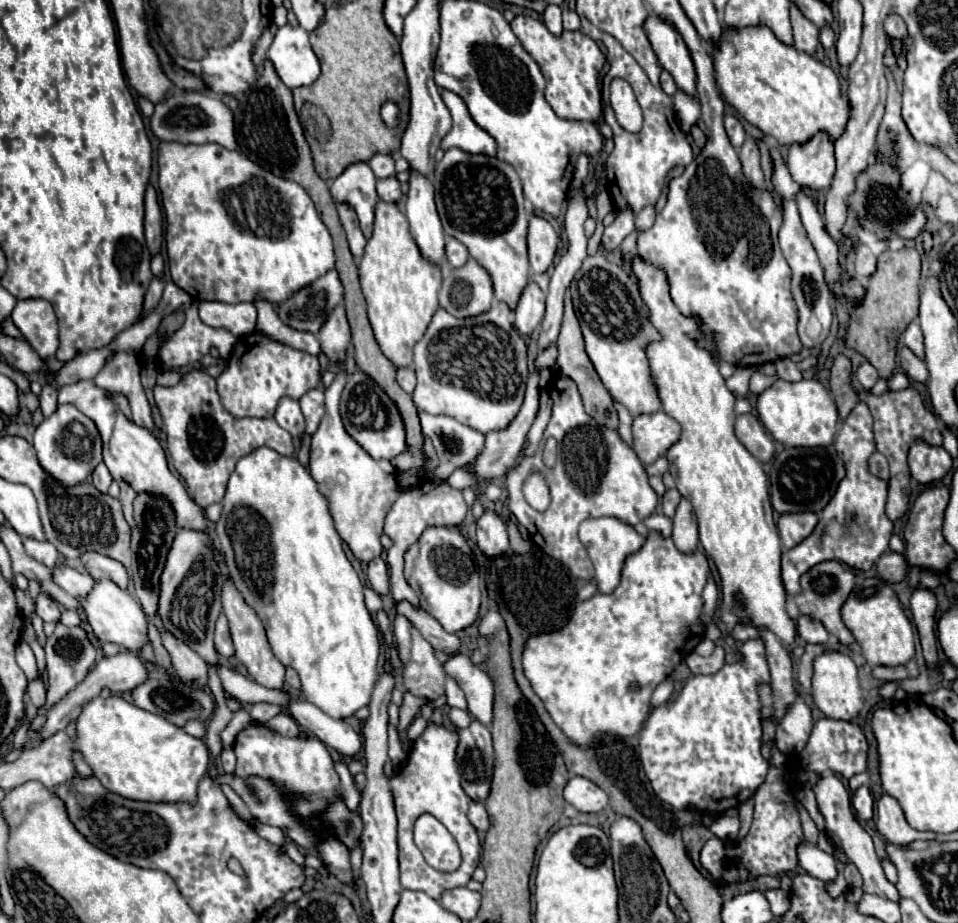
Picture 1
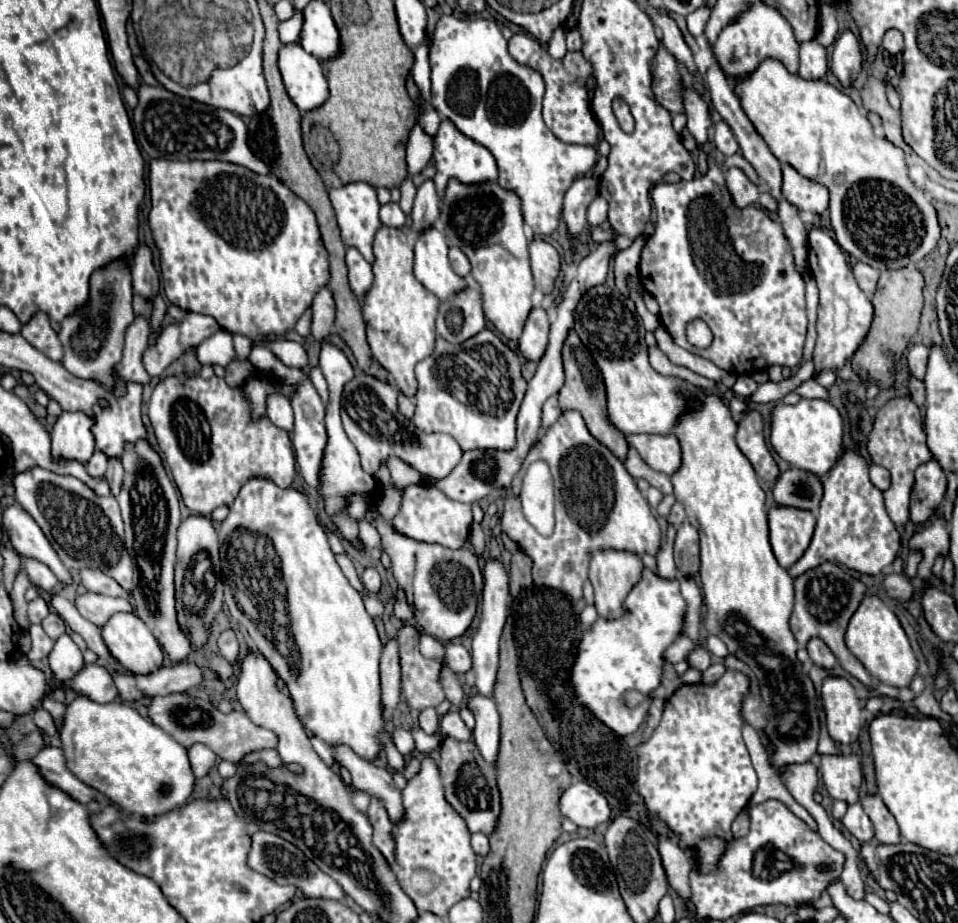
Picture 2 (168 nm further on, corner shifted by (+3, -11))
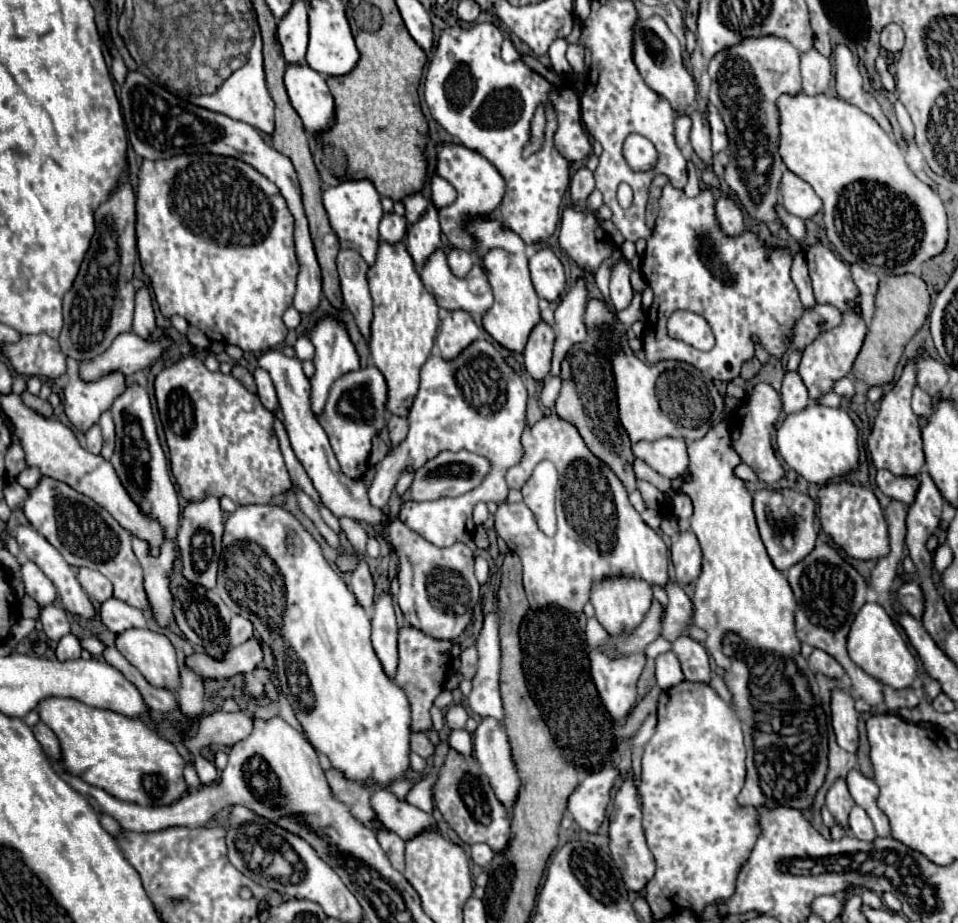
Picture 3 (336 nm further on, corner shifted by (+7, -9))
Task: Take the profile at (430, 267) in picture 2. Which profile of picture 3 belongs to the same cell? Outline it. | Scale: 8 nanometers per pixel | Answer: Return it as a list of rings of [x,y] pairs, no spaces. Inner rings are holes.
[[[437,249],[429,255],[427,263],[423,267],[419,267],[419,277],[425,285],[425,289],[435,297],[437,305],[443,309],[449,309],[449,311],[463,309],[463,311],[469,311],[473,317],[481,317],[493,305],[493,293],[491,293],[491,285],[487,281],[485,271],[479,265],[473,265],[473,269],[469,271],[467,277],[463,277],[463,279],[455,277],[447,265],[443,249]]]

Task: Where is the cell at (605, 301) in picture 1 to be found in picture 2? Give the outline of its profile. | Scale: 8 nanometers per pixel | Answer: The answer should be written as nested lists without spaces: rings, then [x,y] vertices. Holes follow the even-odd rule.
[[[593,287],[581,299],[575,315],[575,333],[593,353],[607,389],[609,419],[621,433],[655,433],[667,435],[687,411],[699,411],[703,393],[699,387],[679,379],[659,375],[647,361],[645,327],[629,297],[623,297],[615,287]]]

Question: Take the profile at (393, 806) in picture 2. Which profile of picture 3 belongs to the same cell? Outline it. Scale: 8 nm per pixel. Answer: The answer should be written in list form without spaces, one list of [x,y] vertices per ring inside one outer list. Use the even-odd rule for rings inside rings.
[[[377,783],[371,785],[371,807],[377,819],[405,841],[427,827],[435,827],[435,819],[429,813],[397,799],[391,791],[385,791],[385,787],[377,787]]]

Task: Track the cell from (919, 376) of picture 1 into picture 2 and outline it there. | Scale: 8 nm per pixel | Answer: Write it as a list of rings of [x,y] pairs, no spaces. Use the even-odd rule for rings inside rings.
[[[911,379],[909,381],[909,393],[911,393],[911,399],[919,405],[919,407],[923,407],[925,405],[925,385],[923,385],[923,381],[919,381],[919,379]]]

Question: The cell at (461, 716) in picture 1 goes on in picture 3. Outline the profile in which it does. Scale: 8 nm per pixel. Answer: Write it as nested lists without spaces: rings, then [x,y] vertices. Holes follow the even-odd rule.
[[[451,705],[445,713],[445,725],[449,729],[465,729],[465,723],[467,723],[467,711],[461,707],[461,705]]]

